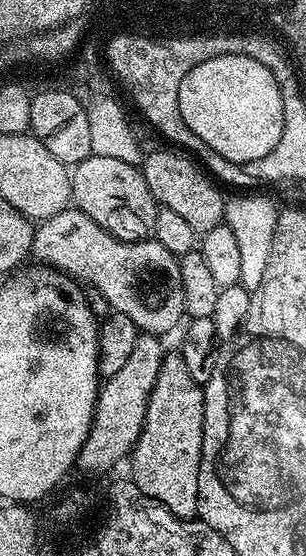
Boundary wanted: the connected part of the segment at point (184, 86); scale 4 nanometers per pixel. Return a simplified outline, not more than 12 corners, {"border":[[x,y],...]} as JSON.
{"border":[[248,52],[195,61],[184,124],[232,164],[286,128],[282,88]]}

